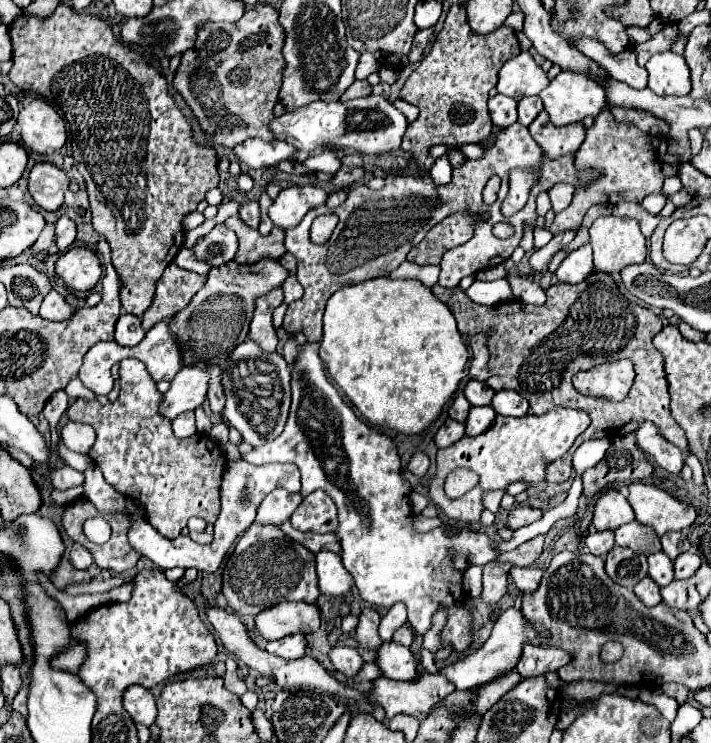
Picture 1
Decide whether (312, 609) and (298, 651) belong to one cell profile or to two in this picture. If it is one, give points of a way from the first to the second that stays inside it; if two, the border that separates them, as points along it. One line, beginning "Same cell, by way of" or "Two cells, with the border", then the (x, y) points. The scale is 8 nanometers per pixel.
Two cells, with the border (265, 643), (267, 641), (281, 640), (282, 638), (285, 638), (286, 636), (291, 636), (292, 634), (300, 633), (305, 635)

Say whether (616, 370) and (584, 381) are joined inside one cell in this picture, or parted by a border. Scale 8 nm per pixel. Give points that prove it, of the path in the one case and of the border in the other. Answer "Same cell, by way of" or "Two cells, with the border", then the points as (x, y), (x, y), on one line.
Same cell, by way of (599, 377)

